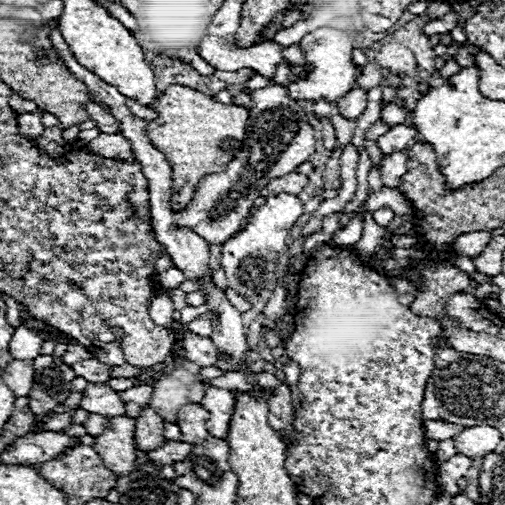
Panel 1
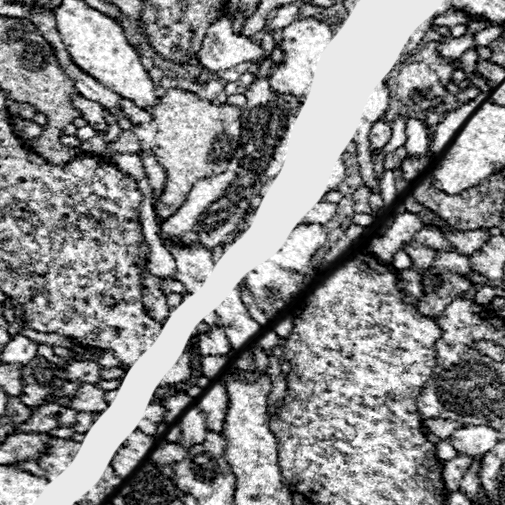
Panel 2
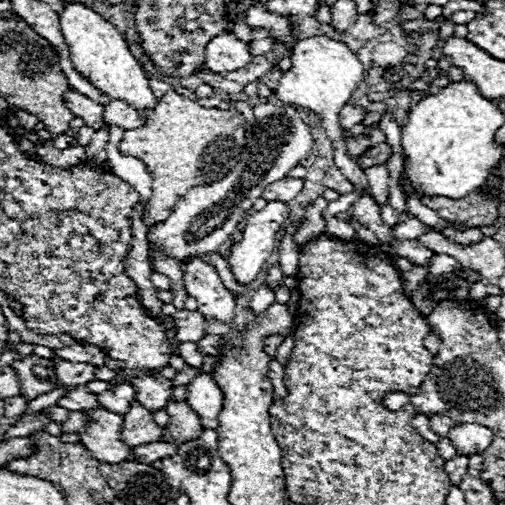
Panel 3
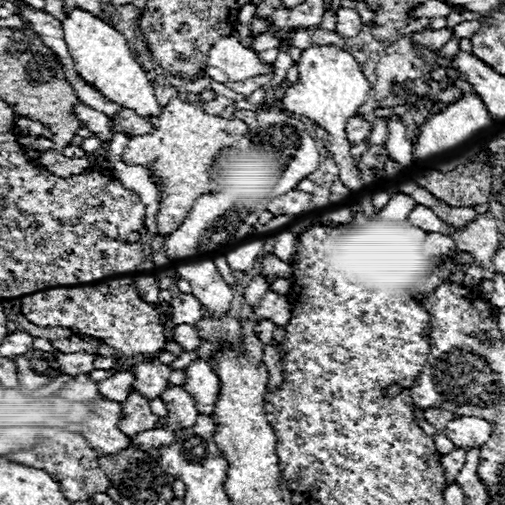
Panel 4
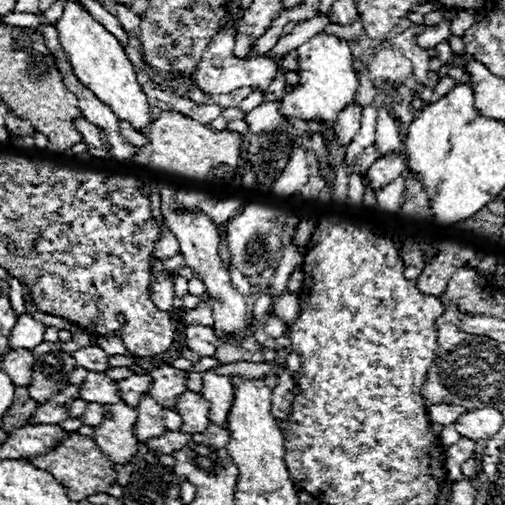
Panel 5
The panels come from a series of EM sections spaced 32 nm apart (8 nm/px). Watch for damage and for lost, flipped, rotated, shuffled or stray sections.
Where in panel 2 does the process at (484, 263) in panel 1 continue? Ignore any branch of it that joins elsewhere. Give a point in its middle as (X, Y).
(491, 261)

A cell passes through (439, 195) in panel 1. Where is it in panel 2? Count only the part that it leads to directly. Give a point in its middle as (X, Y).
(481, 206)

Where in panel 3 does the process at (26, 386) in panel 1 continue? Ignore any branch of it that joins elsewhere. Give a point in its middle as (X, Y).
(4, 381)

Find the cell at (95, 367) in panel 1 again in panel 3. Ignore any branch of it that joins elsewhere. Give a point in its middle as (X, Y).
(68, 374)

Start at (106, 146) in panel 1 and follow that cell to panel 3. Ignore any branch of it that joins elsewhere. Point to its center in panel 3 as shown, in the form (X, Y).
(184, 146)

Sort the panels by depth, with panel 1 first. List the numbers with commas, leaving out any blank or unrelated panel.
1, 5, 2, 4, 3

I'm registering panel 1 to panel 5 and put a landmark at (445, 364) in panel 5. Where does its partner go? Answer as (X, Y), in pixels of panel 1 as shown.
(441, 380)

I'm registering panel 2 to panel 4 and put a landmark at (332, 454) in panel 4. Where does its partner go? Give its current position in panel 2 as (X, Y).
(330, 458)

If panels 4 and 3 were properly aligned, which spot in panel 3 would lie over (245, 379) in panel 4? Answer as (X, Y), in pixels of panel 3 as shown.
(251, 394)

